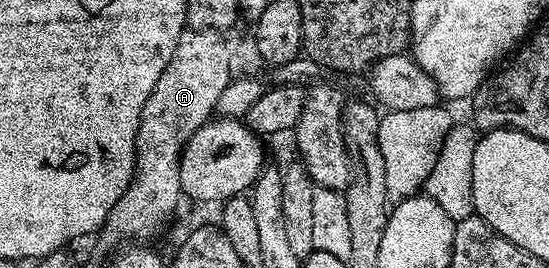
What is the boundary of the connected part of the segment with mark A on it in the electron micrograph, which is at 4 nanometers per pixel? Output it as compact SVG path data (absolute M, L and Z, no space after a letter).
M184 29L177 51L173 51L173 59L169 59L165 71L161 71L161 79L157 79L149 99L145 99L145 111L141 111L135 140L135 178L129 183L125 195L117 199L117 207L109 211L103 224L101 238L105 244L122 246L153 236L181 202L183 188L179 156L188 141L198 134L195 132L213 117L221 91L233 78L231 53L223 37L217 29Z

